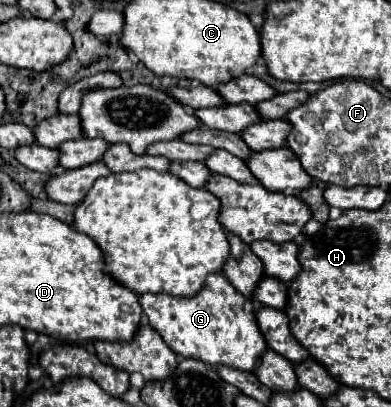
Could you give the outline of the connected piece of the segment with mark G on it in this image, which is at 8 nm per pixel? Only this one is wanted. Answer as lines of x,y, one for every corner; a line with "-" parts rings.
209,274
195,296
177,298
171,294
141,294
139,304
147,322
161,334
165,344
185,358
199,358
207,366
233,366
251,372
267,350
259,326
255,326
255,306
251,298
239,294
223,274

